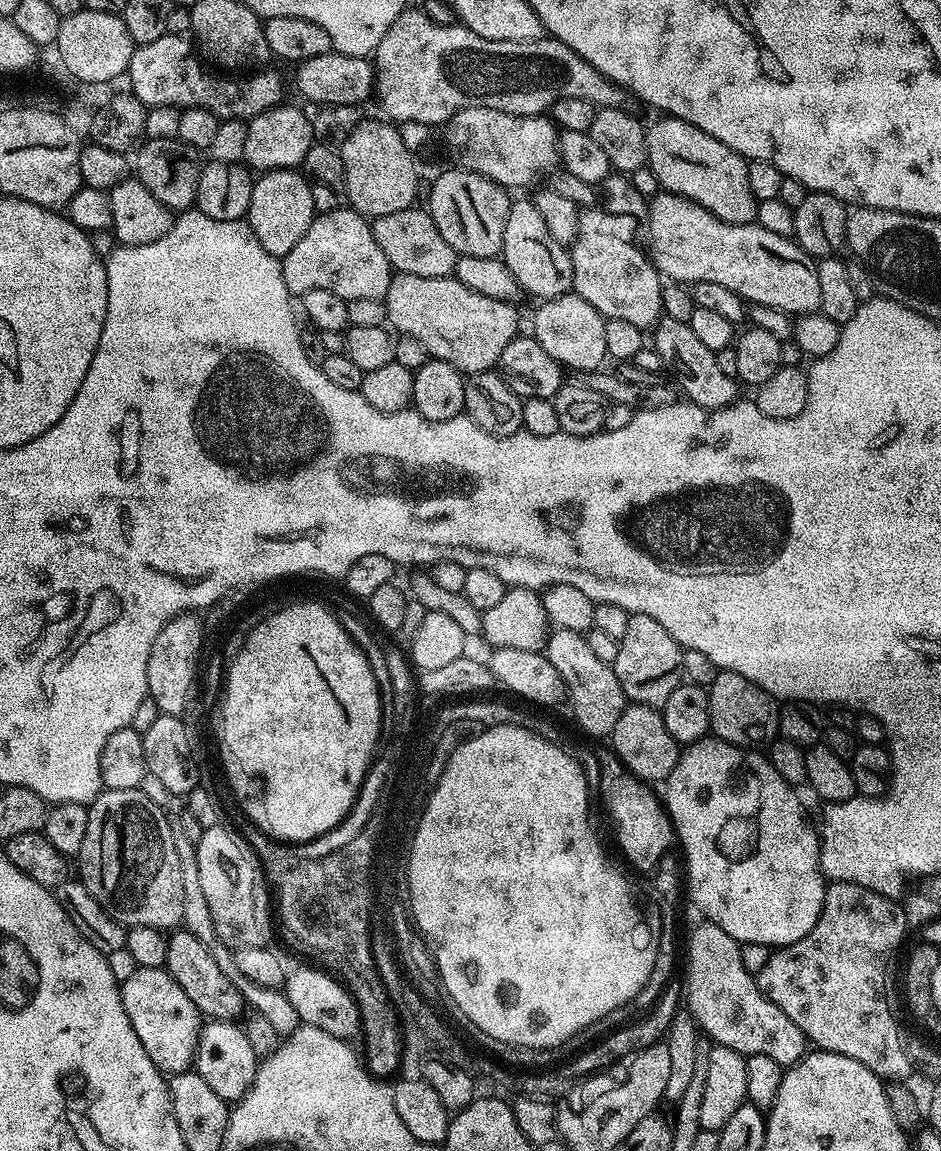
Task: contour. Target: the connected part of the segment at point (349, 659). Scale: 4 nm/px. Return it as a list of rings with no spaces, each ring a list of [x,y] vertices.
[[[315,602],[286,605],[282,609],[266,617],[260,625],[254,626],[248,636],[243,637],[238,651],[231,657],[226,668],[226,679],[222,684],[222,695],[224,694],[224,705],[220,708],[220,722],[218,732],[228,732],[228,744],[232,744],[232,752],[248,764],[248,768],[256,768],[264,780],[268,780],[268,824],[276,828],[277,841],[281,842],[303,842],[315,839],[337,827],[344,817],[351,811],[360,792],[360,785],[364,776],[369,772],[373,763],[374,753],[377,751],[376,739],[382,736],[380,695],[374,674],[370,670],[370,662],[362,654],[362,650],[348,637],[348,631],[340,625],[337,613],[323,604]]]

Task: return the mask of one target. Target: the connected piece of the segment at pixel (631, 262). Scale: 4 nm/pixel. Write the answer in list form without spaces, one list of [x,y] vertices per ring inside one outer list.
[[[600,206],[583,209],[577,218],[577,234],[570,246],[572,288],[575,295],[590,302],[590,306],[594,306],[594,310],[598,310],[601,316],[610,320],[630,322],[641,330],[648,330],[662,315],[662,277],[646,255],[645,249],[636,245],[636,224],[637,217],[610,214]]]

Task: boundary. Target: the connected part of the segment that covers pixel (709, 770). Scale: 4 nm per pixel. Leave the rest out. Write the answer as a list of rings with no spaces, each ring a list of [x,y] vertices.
[[[705,738],[687,745],[681,751],[678,762],[674,770],[663,781],[662,801],[667,809],[667,814],[672,820],[675,828],[675,839],[679,847],[684,847],[683,863],[688,863],[688,880],[686,876],[686,896],[696,903],[696,908],[701,912],[703,919],[709,924],[722,926],[726,934],[739,940],[741,944],[766,944],[769,946],[783,946],[798,942],[798,938],[806,938],[810,930],[818,922],[818,914],[824,905],[824,890],[826,887],[826,877],[820,871],[820,841],[821,837],[814,829],[808,825],[808,820],[804,817],[804,808],[800,805],[800,800],[796,797],[797,789],[774,770],[774,766],[768,761],[767,755],[750,748],[740,748],[736,744],[731,744],[725,740],[715,738]]]

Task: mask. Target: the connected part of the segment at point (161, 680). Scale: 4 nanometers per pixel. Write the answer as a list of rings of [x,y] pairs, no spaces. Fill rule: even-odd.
[[[181,614],[166,622],[158,638],[154,638],[154,646],[150,646],[150,658],[146,666],[146,682],[148,698],[157,703],[160,714],[182,716],[183,707],[193,695],[192,683],[196,680],[196,663],[204,648],[204,635],[206,629],[199,615]]]

